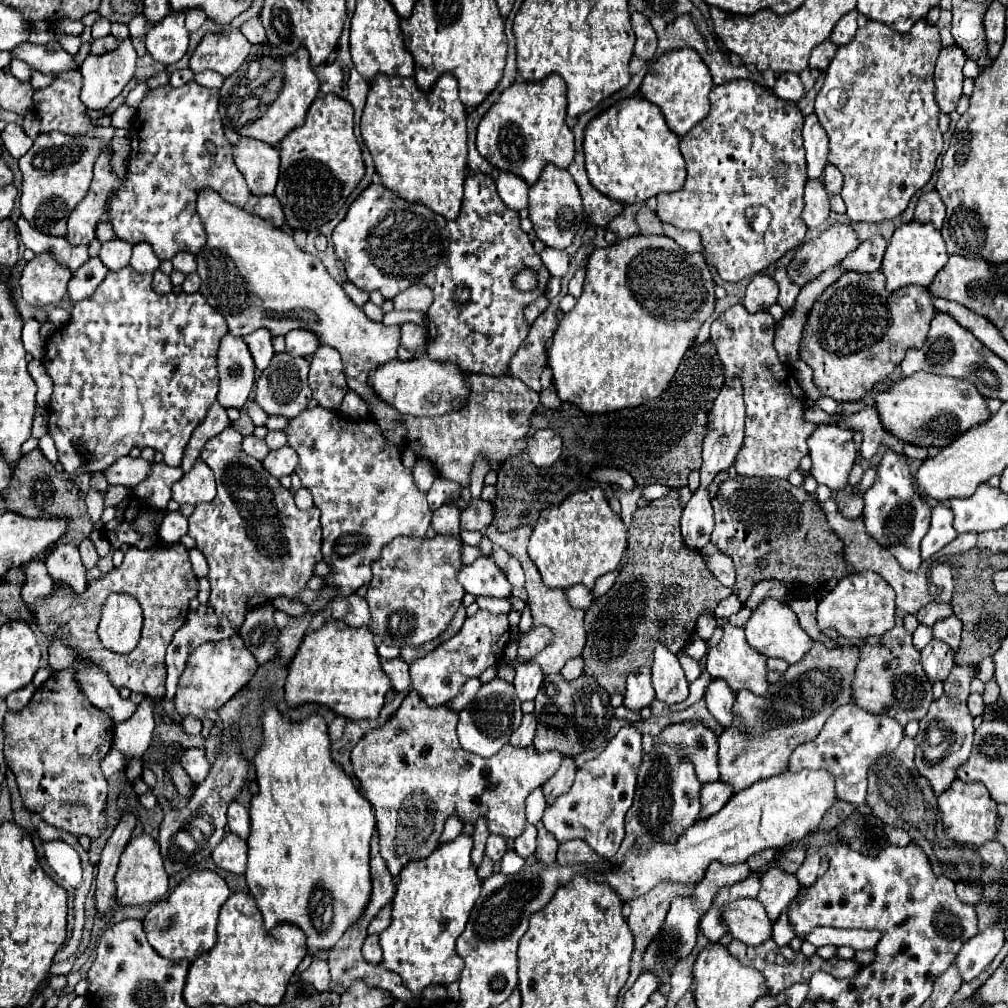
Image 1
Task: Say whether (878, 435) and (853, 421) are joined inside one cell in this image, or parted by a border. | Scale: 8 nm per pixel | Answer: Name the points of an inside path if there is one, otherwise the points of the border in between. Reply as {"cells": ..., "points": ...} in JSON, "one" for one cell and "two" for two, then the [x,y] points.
{"cells":"one","points":[[872,436],[869,427]]}

